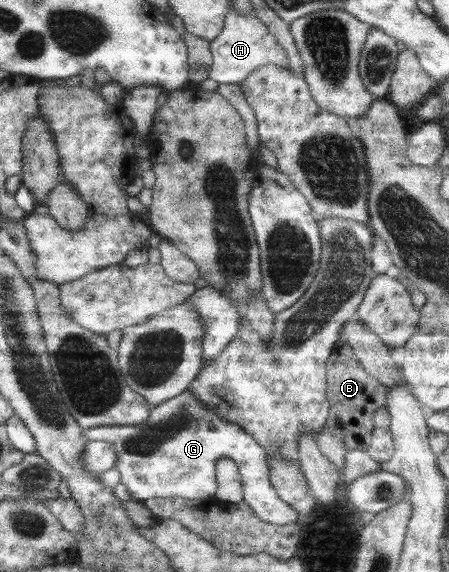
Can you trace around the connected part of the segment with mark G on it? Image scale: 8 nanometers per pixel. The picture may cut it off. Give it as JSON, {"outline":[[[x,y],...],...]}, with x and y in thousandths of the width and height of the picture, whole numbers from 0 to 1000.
{"outline":[[[412,684],[332,719],[332,731],[307,743],[243,743],[196,748],[187,753],[189,764],[207,773],[227,771],[256,780],[265,813],[267,843],[283,855],[285,864],[312,874],[336,871],[416,871],[421,874],[459,872],[481,864],[481,808],[490,801],[512,801],[528,813],[543,876],[559,892],[599,916],[653,916],[668,913],[668,902],[644,881],[617,864],[599,836],[601,815],[597,794],[568,769],[535,745],[501,734],[492,726],[459,715],[450,703],[425,685]]]}

